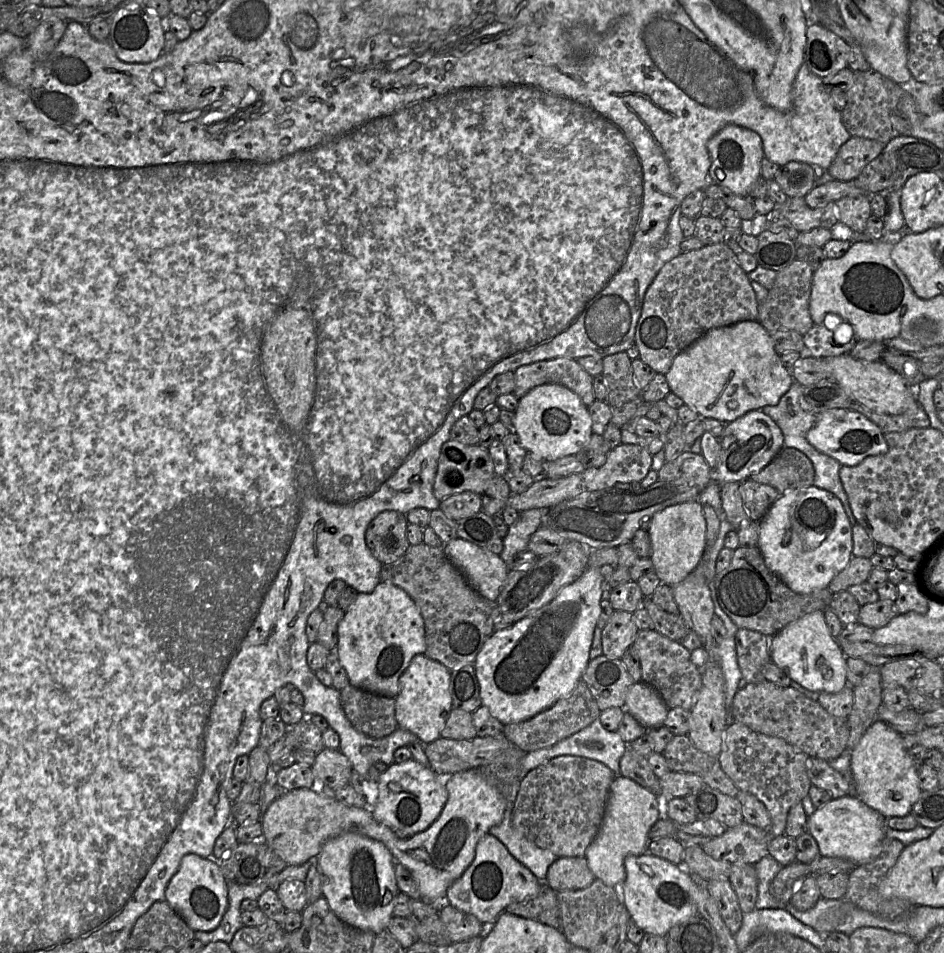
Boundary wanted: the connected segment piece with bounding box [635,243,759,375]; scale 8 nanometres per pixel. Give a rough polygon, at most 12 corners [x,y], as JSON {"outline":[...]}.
{"outline":[[718,243],[682,252],[645,293],[639,358],[665,375],[708,330],[757,320]]}

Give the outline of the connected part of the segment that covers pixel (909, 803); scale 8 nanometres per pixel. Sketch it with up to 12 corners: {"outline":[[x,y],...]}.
{"outline":[[879,719],[852,752],[856,796],[885,818],[922,792],[901,734]]}

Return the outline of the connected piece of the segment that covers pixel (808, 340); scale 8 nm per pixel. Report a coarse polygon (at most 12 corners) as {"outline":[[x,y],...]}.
{"outline":[[813,325],[803,335],[805,354],[815,358],[847,354],[858,342],[839,343],[835,332]]}

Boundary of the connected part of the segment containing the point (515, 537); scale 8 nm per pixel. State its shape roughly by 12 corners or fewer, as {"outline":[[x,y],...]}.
{"outline":[[541,509],[520,511],[503,538],[501,559],[508,565],[527,550],[541,526]]}

